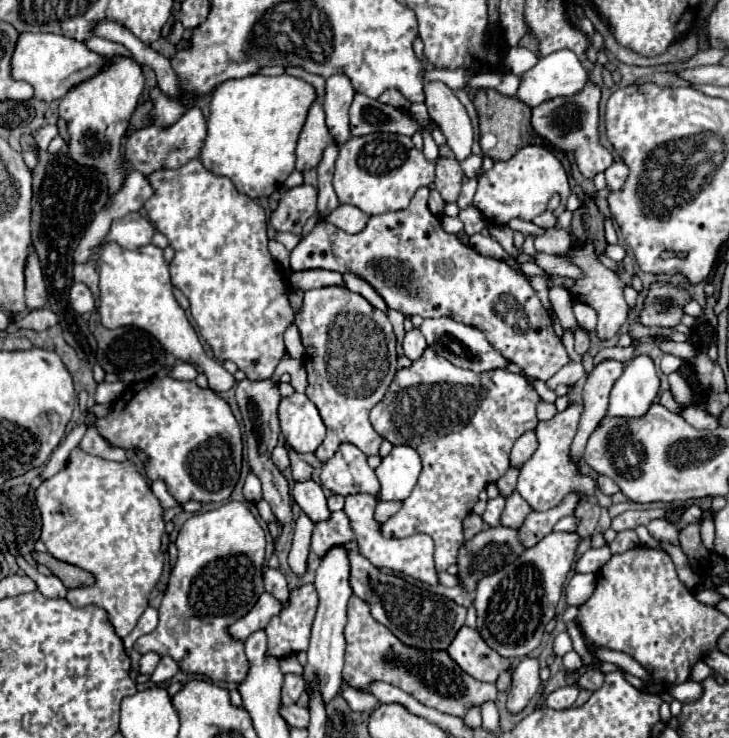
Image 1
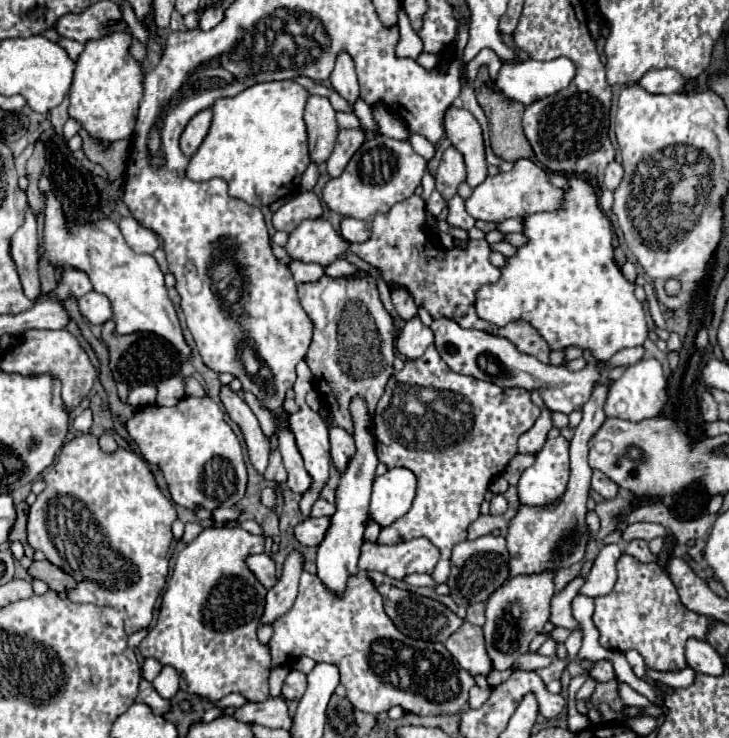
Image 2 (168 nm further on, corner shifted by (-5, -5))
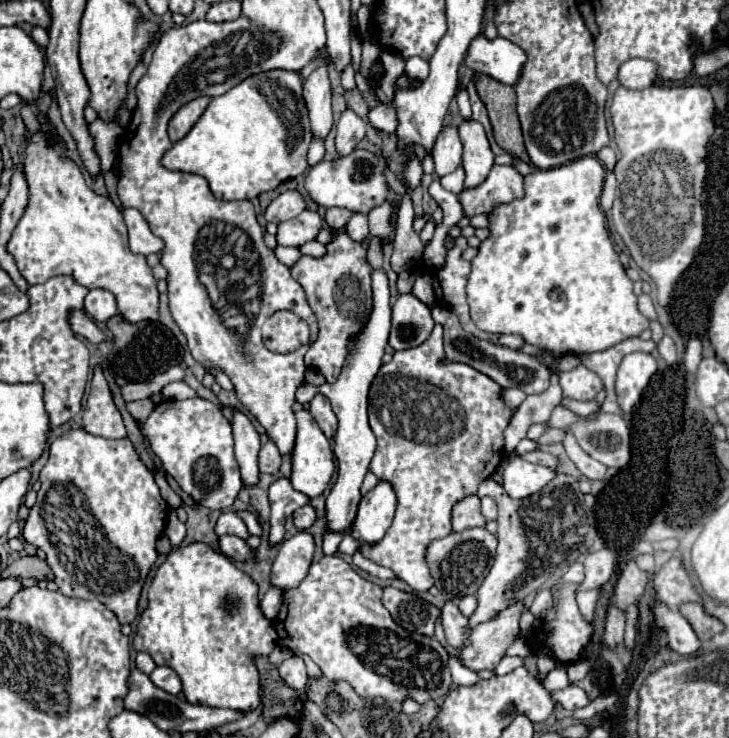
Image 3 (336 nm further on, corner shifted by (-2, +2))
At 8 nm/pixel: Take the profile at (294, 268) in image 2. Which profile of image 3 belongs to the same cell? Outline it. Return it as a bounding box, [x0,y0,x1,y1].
[275,245,301,267]

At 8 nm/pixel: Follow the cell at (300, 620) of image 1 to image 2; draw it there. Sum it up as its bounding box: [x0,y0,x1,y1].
[270,572,474,716]

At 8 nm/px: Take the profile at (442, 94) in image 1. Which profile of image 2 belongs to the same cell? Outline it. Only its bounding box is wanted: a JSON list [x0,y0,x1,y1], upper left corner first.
[444,106,488,188]

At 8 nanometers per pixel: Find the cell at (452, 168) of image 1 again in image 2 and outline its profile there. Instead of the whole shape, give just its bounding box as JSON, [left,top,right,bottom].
[436,146,466,200]

